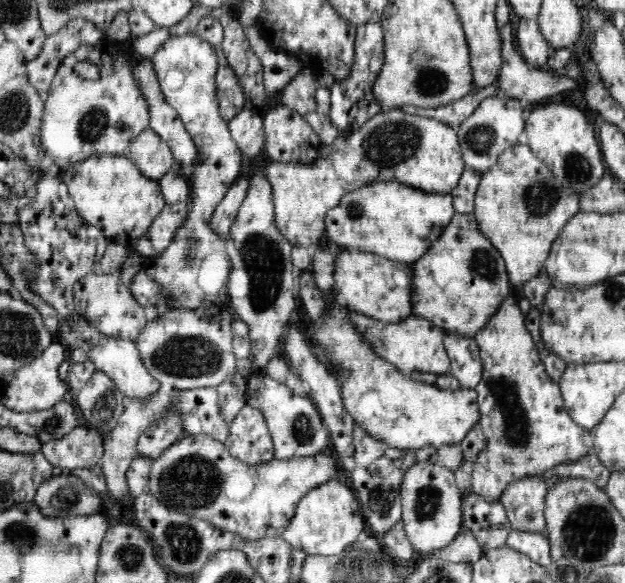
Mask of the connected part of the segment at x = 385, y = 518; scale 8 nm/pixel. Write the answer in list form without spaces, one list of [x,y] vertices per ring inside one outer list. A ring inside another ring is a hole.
[[[354,421],[354,459],[355,465],[351,473],[346,476],[349,486],[352,488],[358,504],[360,512],[364,516],[364,520],[374,535],[381,536],[391,531],[399,522],[401,522],[401,483],[406,470],[416,462],[430,462],[432,464],[437,461],[437,449],[434,446],[424,446],[422,449],[394,449],[387,447],[382,441],[377,441],[373,437],[369,437],[357,423]]]

